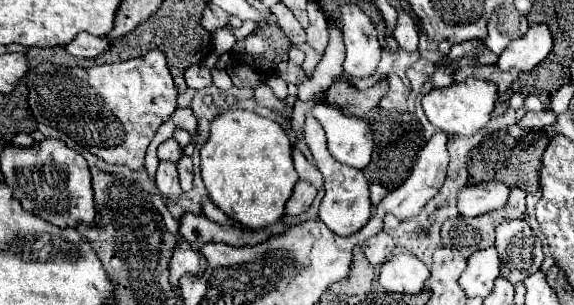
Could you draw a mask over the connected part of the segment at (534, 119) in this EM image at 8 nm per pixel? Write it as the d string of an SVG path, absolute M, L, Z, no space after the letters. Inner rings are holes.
M540 111L540 113L526 113L524 119L518 123L524 129L542 129L548 127L550 123L556 123L556 113L552 111Z

